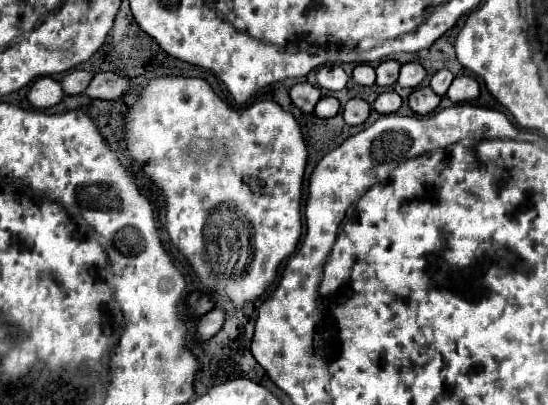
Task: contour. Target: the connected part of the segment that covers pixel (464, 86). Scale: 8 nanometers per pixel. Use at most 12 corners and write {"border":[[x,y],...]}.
{"border":[[456,77],[446,93],[452,103],[480,95],[474,77]]}

